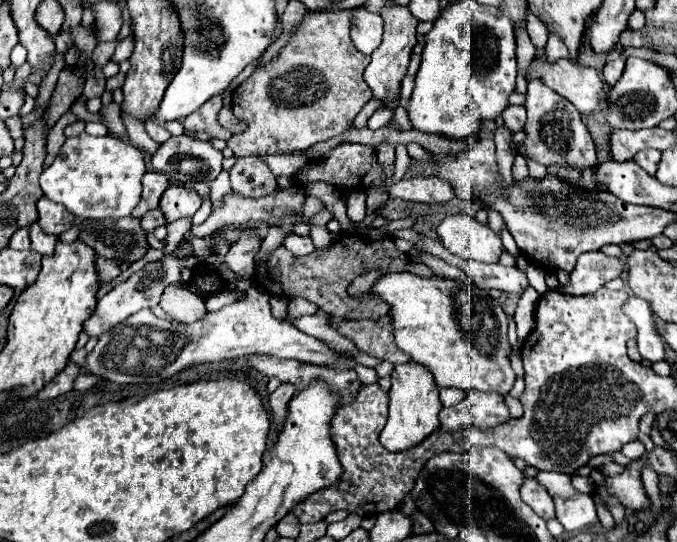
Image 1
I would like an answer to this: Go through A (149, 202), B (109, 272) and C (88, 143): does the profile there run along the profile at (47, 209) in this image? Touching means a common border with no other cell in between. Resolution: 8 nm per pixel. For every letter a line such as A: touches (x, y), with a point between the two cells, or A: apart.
A: apart
B: apart
C: touches (61, 205)

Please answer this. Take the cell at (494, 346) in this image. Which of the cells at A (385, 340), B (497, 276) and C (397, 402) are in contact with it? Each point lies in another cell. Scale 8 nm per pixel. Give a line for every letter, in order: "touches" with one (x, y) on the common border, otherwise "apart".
A: touches (395, 341)
B: touches (476, 284)
C: touches (429, 372)

